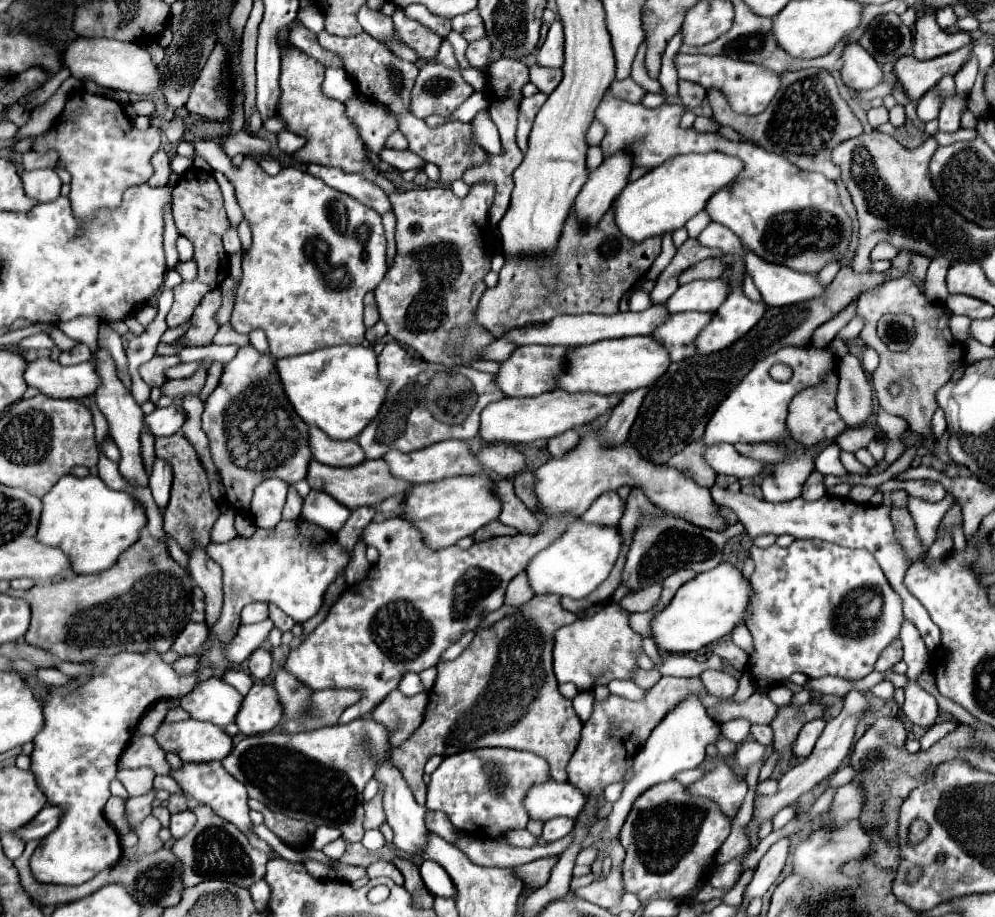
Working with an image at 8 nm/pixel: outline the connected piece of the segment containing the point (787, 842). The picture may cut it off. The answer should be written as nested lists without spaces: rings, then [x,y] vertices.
[[[783,837],[775,845],[771,845],[771,849],[759,861],[753,881],[745,889],[745,895],[749,899],[763,897],[765,891],[773,885],[773,881],[779,877],[779,873],[785,867],[785,861],[789,857],[789,847],[791,847],[791,837]]]

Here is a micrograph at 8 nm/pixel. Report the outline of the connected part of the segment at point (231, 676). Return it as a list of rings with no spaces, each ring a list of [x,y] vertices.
[[[229,669],[223,673],[223,681],[227,681],[229,685],[233,685],[241,695],[247,695],[251,685],[253,685],[253,679],[245,673],[245,671],[237,671],[237,669]]]

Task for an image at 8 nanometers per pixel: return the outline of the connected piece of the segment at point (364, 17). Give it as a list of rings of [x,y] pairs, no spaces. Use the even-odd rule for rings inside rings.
[[[363,5],[357,13],[361,27],[375,39],[379,41],[395,41],[399,45],[405,45],[403,41],[399,41],[399,37],[395,35],[395,27],[393,27],[393,19],[385,13],[375,13],[371,11],[367,5]]]

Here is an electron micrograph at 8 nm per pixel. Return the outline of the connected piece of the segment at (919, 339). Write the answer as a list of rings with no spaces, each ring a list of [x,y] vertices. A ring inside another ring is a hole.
[[[899,277],[887,281],[875,291],[863,293],[857,301],[857,315],[865,319],[865,327],[859,337],[867,347],[873,347],[881,359],[879,367],[873,371],[873,387],[879,405],[887,413],[903,417],[909,429],[919,433],[925,439],[927,449],[933,451],[929,427],[931,417],[937,409],[935,391],[951,379],[951,375],[961,367],[965,359],[963,343],[957,341],[949,331],[949,319],[953,313],[945,307],[945,303],[929,301],[913,281],[909,281],[907,277]],[[879,313],[909,313],[915,319],[917,335],[907,353],[891,353],[889,349],[885,349],[885,343],[875,333],[875,321],[879,321]]]

